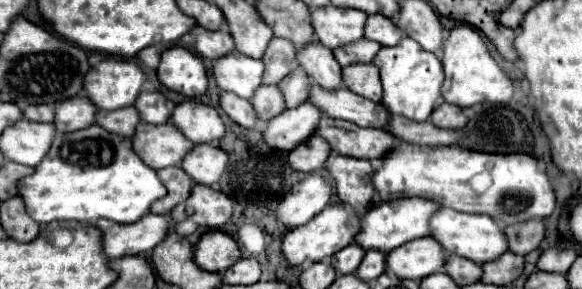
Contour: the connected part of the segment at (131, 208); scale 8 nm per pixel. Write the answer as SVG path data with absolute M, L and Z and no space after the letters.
M96 124L88 130L58 134L36 174L20 182L20 196L26 202L28 214L38 224L50 224L54 220L96 224L102 218L132 224L150 210L152 202L166 196L166 188L156 170L146 166L134 152L130 138L112 134Z

